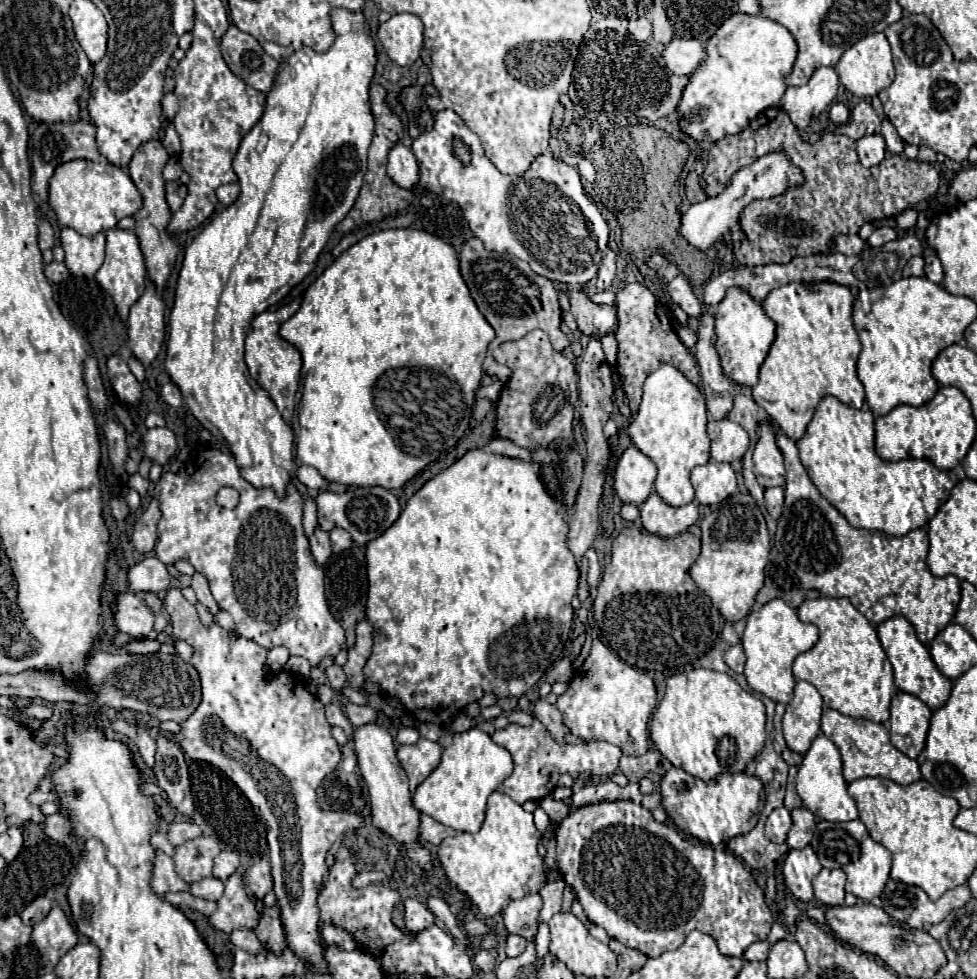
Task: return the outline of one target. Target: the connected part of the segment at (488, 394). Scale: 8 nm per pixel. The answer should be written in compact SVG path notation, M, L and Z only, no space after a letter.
M496 381L487 385L487 387L479 387L479 391L476 392L476 398L489 398L493 401L496 401L499 398L499 395L504 387L504 384L501 381Z

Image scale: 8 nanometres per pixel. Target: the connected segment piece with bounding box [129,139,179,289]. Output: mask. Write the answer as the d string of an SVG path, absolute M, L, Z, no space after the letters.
M153 139L153 141L143 143L135 151L135 155L133 155L131 163L129 163L129 175L131 175L133 183L135 183L135 187L139 189L139 193L143 195L143 207L135 215L135 235L139 237L139 243L141 243L141 251L143 251L145 265L147 265L147 277L157 289L165 287L165 283L167 283L167 279L171 275L171 269L175 265L177 251L179 251L175 241L165 233L165 227L167 227L167 223L171 219L171 209L169 209L169 205L165 201L163 167L167 165L169 159L171 159L171 155L165 151L161 141Z

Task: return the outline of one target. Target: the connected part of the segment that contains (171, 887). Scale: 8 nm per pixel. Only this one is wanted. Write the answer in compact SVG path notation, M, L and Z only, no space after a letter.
M155 851L155 859L153 859L153 871L151 871L151 881L149 881L151 889L155 893L167 893L167 891L187 891L189 885L185 881L181 881L175 873L175 881L173 881L173 861L169 855L165 855L163 851Z

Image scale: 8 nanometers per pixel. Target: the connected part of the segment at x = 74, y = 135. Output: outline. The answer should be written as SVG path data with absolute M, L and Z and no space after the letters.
M39 123L35 133L31 135L31 163L33 163L33 193L39 197L41 207L49 207L49 179L53 177L55 169L73 159L87 159L97 161L97 145L95 145L95 127L91 123Z

